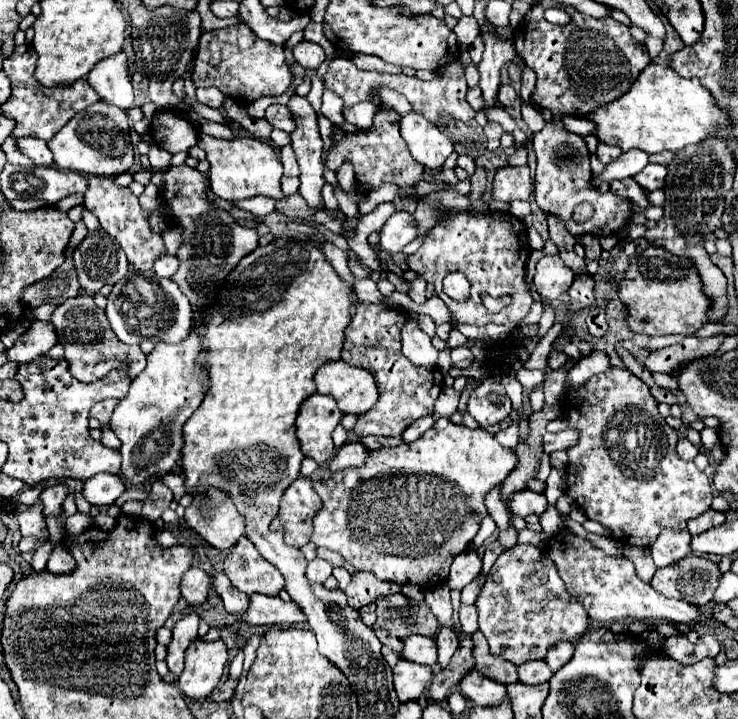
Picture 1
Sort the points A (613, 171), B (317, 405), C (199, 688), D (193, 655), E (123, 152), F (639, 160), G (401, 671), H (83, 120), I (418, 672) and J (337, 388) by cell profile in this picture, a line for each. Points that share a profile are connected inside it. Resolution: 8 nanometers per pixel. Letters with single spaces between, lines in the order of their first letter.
A F
B
C D
E H
G I
J

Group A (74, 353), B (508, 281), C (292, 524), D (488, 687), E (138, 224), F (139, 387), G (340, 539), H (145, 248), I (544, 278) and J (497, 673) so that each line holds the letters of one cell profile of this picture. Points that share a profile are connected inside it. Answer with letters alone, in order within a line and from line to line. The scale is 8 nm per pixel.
A
B
C
D
E H
F
G
I
J

